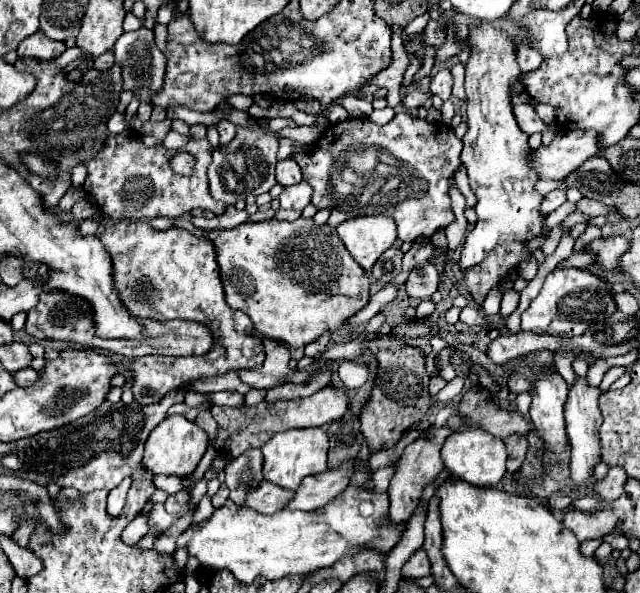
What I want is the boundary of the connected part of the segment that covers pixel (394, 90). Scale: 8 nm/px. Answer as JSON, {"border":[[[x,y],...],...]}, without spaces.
{"border":[[[393,32],[391,49],[393,59],[391,65],[382,70],[369,84],[387,88],[387,105],[394,108],[401,103],[400,87],[404,73],[409,64],[408,56],[403,48],[400,32]]]}

